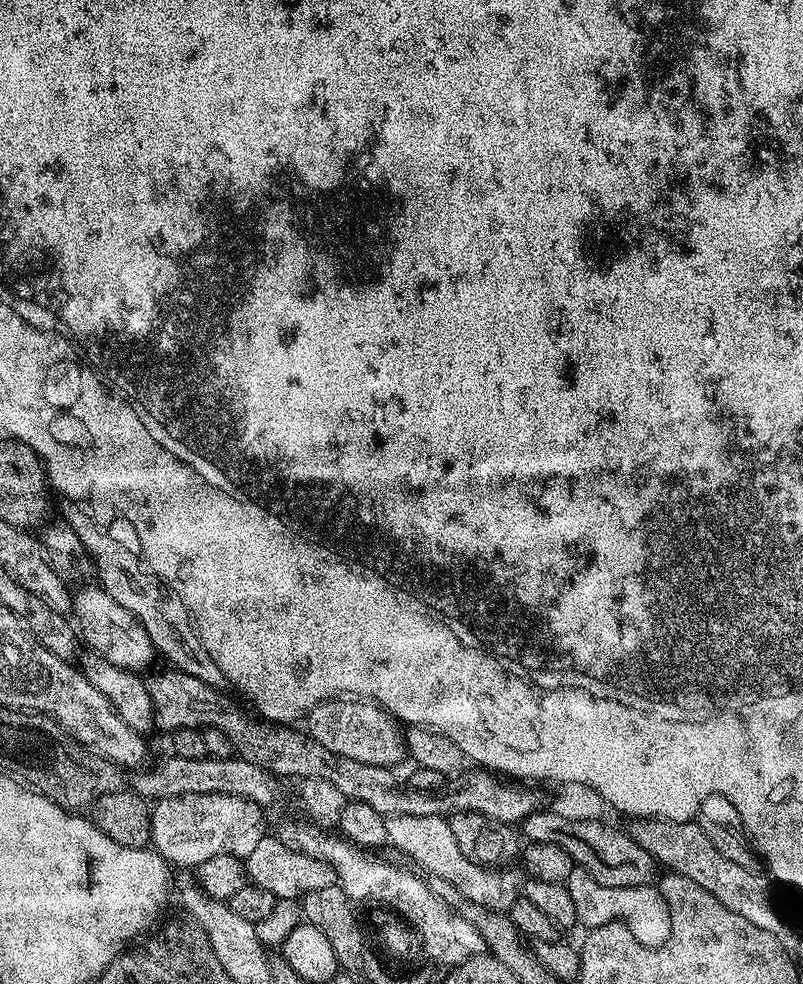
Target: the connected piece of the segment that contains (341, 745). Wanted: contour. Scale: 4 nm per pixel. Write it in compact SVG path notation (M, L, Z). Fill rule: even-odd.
M360 698L322 700L309 710L306 723L306 731L314 742L322 742L326 750L334 750L334 754L342 758L354 758L354 762L382 767L396 766L400 759L405 759L401 725L392 713L385 712L375 702L365 702Z

